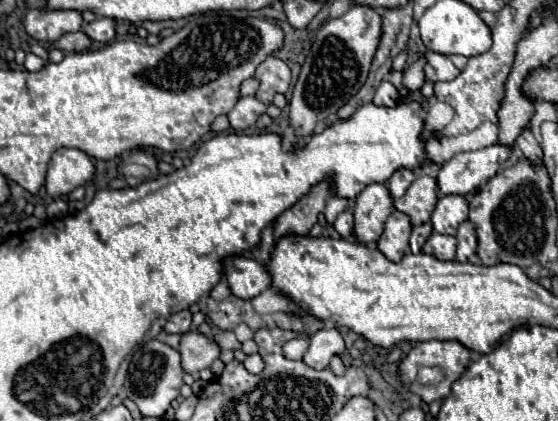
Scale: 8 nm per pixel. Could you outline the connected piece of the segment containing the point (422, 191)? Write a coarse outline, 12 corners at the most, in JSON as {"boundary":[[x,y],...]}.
{"boundary":[[428,175],[414,179],[398,211],[416,227],[430,221],[438,201],[436,181]]}

